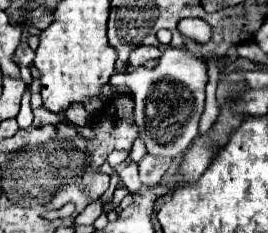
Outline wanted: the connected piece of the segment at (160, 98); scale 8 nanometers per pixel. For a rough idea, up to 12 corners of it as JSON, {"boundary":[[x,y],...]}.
{"boundary":[[167,49],[113,75],[131,91],[149,155],[173,159],[197,135],[207,63]]}

